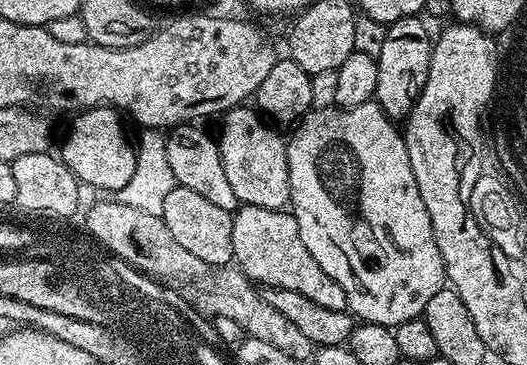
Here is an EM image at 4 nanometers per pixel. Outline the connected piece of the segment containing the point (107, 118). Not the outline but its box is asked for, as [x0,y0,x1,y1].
[61,105,136,193]

